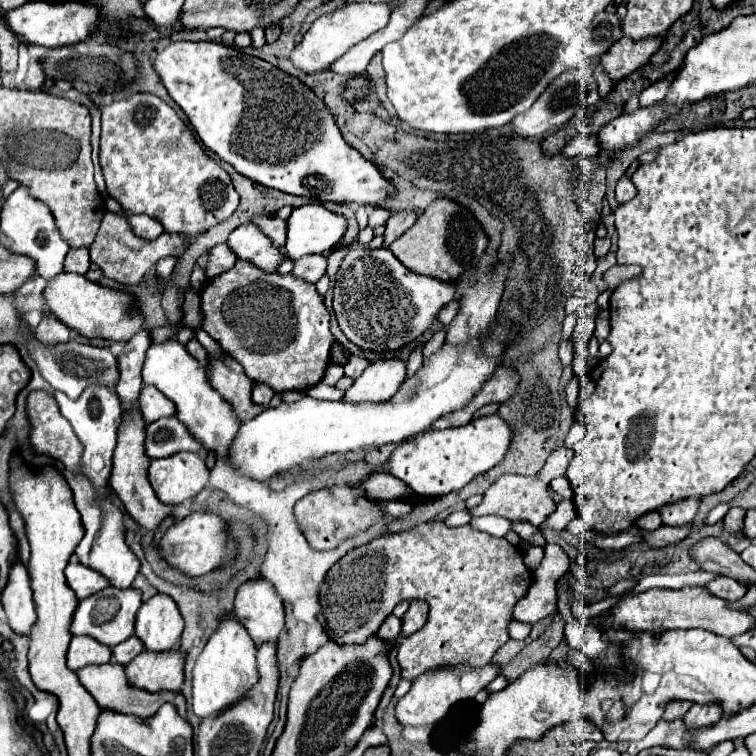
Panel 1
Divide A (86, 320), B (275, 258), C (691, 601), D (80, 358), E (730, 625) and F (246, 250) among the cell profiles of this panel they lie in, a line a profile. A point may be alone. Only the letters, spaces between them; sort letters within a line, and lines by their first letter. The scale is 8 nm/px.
A
B F
C E
D

